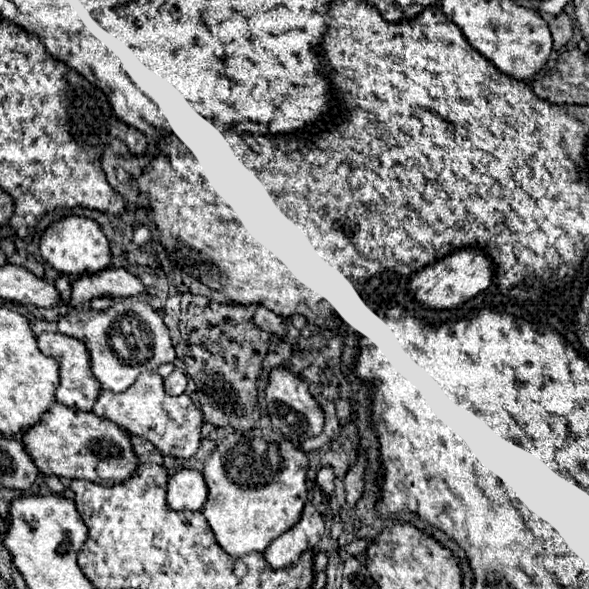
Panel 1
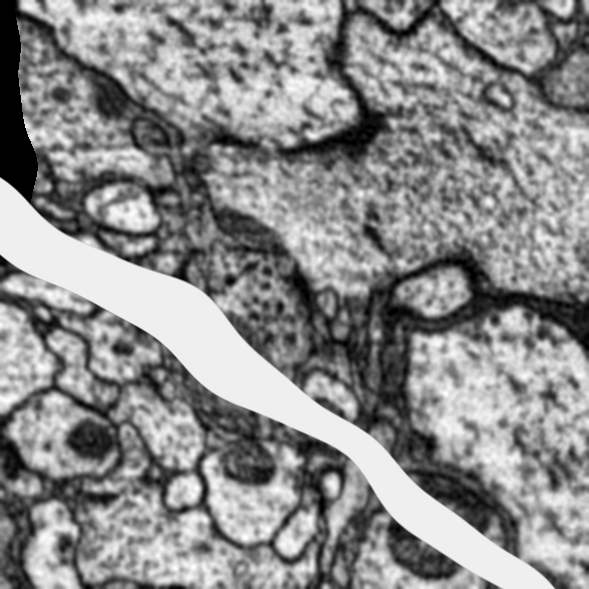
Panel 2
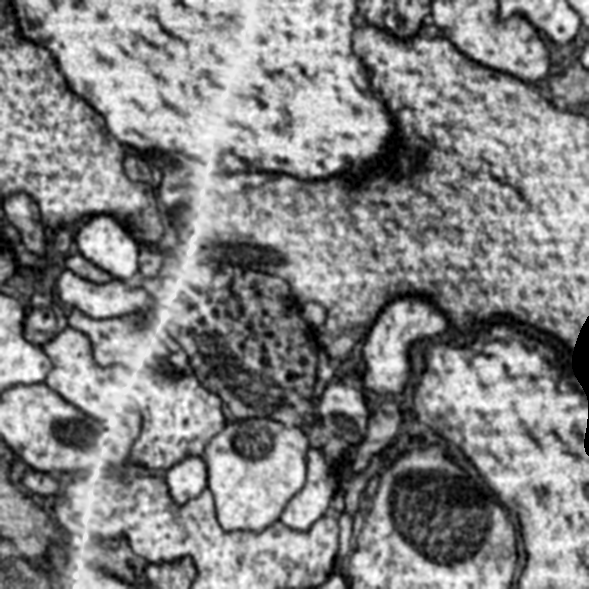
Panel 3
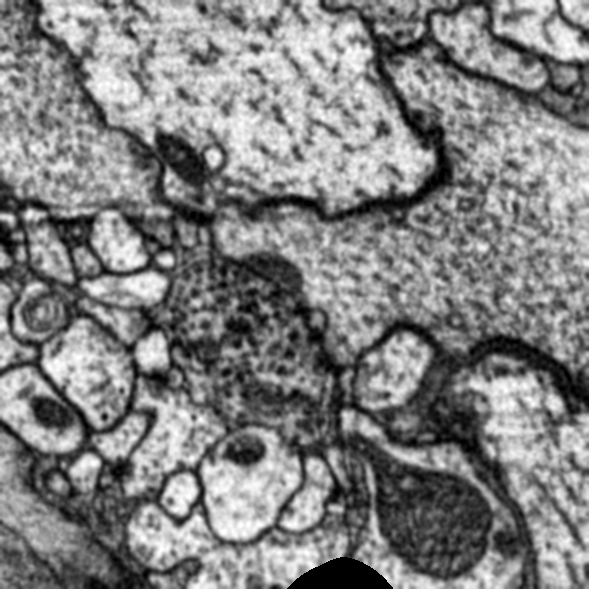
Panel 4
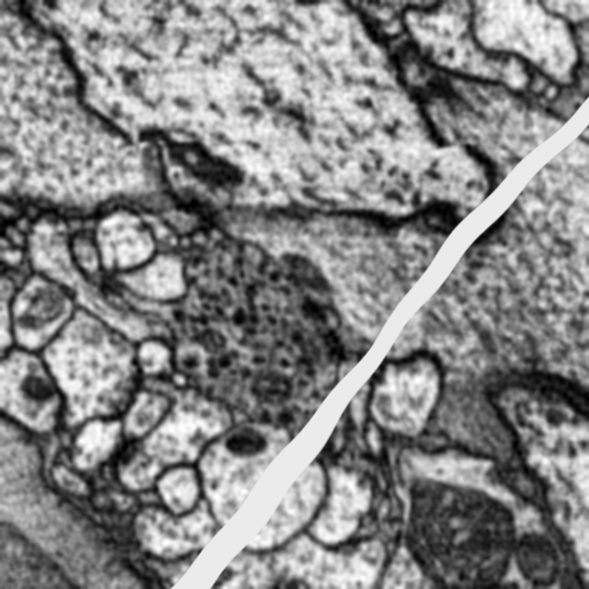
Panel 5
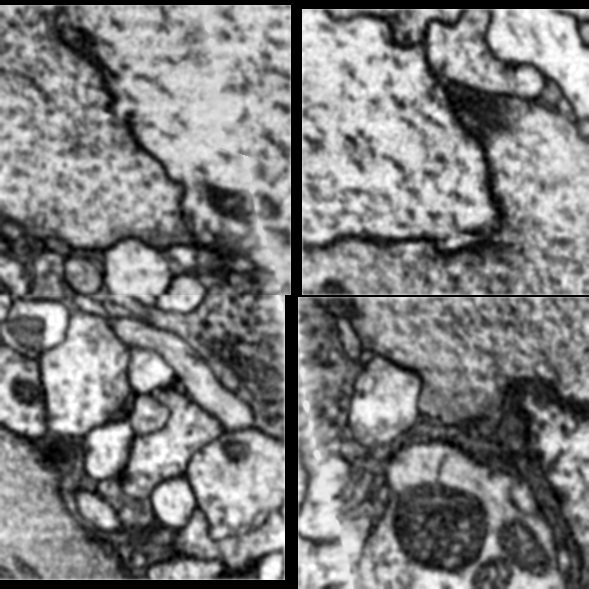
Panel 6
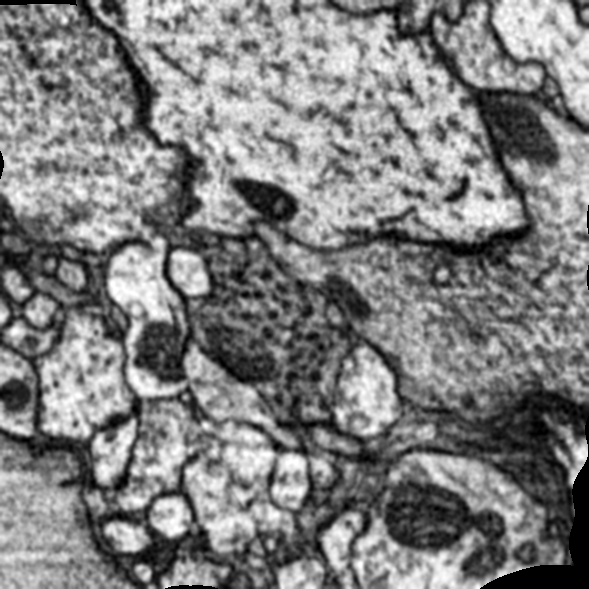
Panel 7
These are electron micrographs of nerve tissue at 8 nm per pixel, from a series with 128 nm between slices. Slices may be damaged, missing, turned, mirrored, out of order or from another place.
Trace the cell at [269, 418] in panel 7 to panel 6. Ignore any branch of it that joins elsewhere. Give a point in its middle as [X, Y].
[191, 369]

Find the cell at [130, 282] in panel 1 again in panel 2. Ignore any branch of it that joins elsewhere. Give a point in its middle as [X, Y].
[130, 246]

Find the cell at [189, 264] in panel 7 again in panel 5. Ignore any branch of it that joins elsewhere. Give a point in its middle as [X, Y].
[164, 277]

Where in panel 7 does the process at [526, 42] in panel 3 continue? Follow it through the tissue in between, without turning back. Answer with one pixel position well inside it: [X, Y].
[471, 49]

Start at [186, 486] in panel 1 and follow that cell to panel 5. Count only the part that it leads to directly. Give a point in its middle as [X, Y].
[179, 489]

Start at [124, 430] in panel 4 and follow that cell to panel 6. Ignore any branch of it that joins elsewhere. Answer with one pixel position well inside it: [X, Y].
[148, 416]

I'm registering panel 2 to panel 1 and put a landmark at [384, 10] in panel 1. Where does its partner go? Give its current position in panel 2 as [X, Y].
[377, 14]

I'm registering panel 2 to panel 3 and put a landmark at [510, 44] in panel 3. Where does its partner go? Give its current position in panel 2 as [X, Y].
[517, 40]

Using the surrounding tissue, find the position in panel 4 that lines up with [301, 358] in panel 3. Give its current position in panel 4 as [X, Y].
[299, 367]

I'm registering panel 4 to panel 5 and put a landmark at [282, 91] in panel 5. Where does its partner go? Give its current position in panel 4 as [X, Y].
[313, 108]

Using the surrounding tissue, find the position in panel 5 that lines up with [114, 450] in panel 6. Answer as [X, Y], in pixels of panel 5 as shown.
[112, 437]

